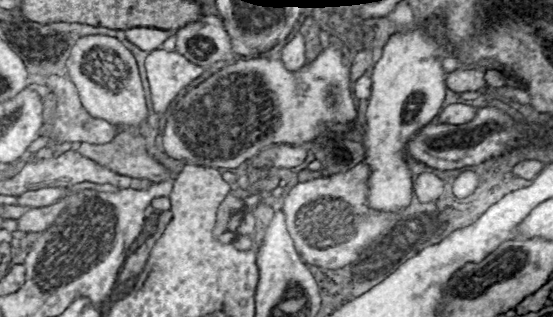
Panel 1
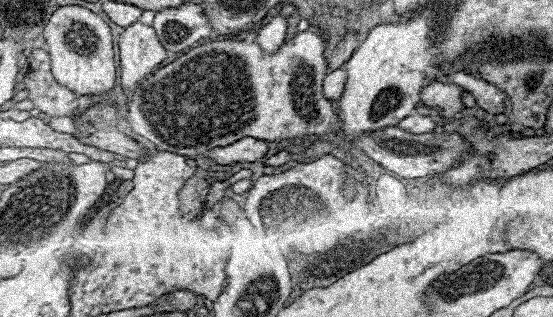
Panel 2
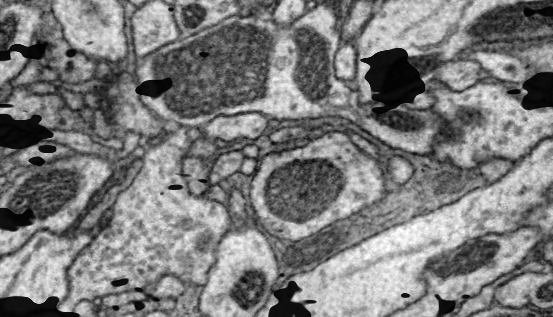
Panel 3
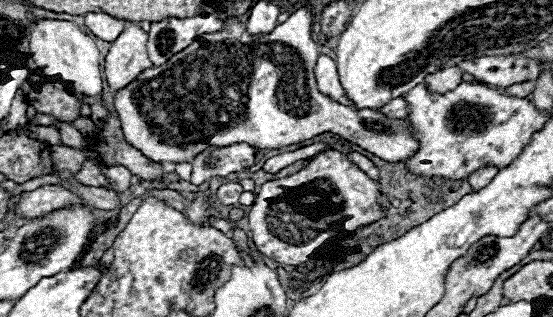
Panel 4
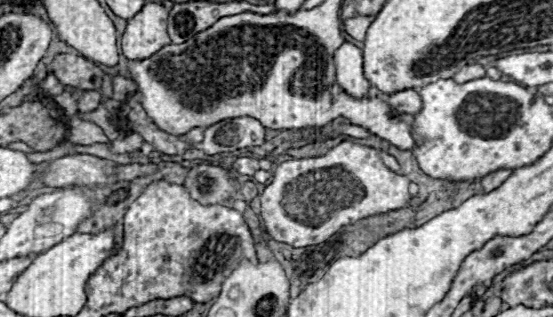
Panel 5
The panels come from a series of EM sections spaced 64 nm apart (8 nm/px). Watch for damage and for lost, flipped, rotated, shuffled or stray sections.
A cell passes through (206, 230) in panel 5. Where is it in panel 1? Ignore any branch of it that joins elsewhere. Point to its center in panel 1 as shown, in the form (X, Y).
(189, 275)

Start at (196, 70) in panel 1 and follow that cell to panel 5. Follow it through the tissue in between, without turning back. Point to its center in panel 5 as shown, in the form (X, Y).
(146, 35)

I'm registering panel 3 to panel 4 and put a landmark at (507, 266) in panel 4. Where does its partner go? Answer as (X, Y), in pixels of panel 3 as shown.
(499, 272)

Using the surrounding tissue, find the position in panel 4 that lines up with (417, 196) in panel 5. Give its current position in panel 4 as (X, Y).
(403, 205)

